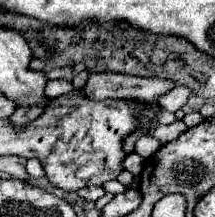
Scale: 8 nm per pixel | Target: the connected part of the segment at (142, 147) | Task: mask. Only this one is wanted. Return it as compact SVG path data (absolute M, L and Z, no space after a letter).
M140 137L138 141L136 141L136 153L140 155L140 157L144 157L144 159L148 159L148 157L152 157L156 151L158 151L158 147L162 147L162 143L158 141L158 139L154 139L154 137Z

